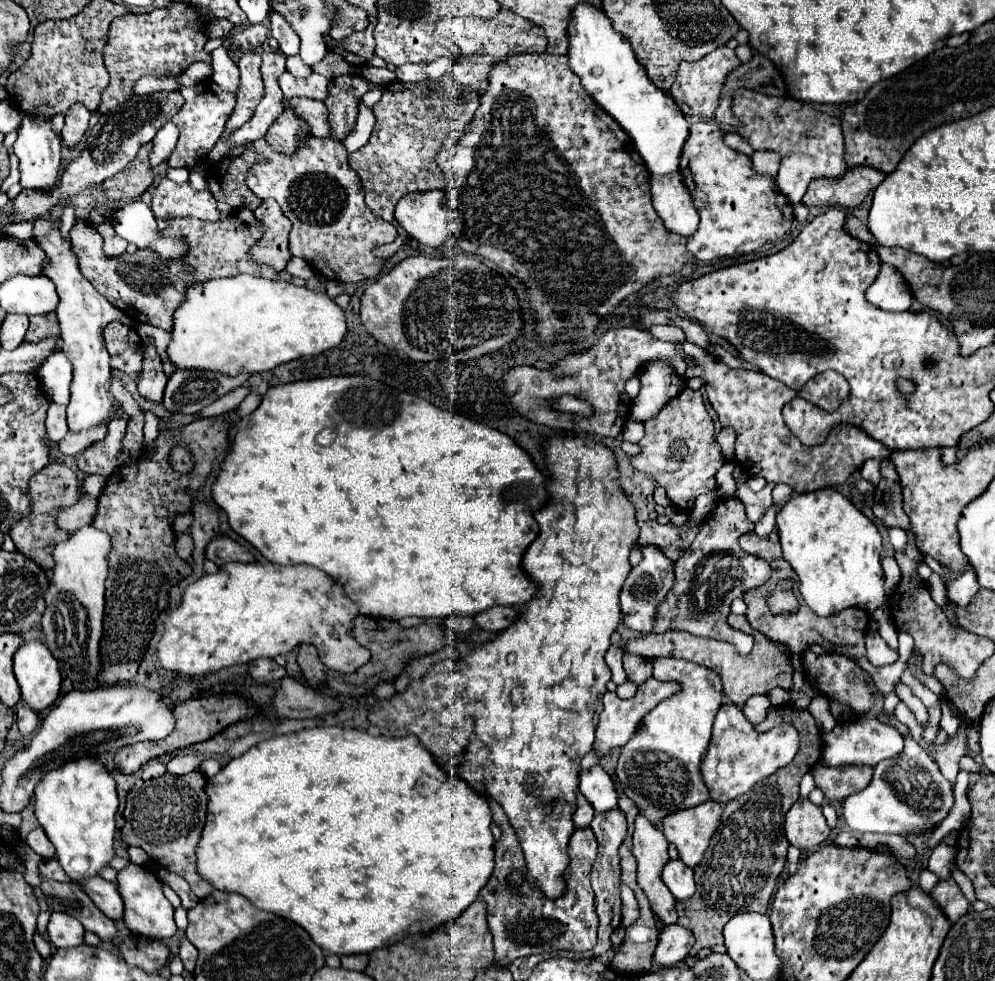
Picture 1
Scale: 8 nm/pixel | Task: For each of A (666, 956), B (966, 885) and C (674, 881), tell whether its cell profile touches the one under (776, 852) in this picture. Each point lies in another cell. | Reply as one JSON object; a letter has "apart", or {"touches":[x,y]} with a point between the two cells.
{"A":{"touches":[692,934]},"B":"apart","C":{"touches":[695,888]}}

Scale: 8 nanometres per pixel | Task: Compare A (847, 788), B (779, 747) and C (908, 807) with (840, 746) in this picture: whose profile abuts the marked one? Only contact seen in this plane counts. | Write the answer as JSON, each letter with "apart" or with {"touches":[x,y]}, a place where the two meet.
{"A":{"touches":[845,764]},"B":"apart","C":{"touches":[900,732]}}

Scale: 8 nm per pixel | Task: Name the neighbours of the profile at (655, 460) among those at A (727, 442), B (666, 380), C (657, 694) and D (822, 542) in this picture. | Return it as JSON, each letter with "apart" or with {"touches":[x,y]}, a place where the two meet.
{"A":{"touches":[720,447]},"B":{"touches":[664,405]},"C":"apart","D":"apart"}

